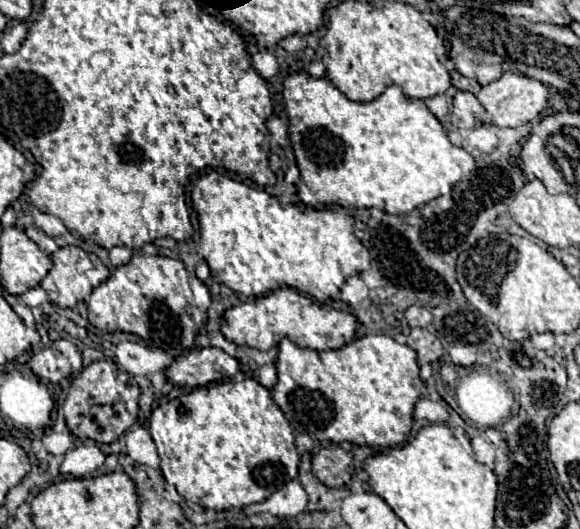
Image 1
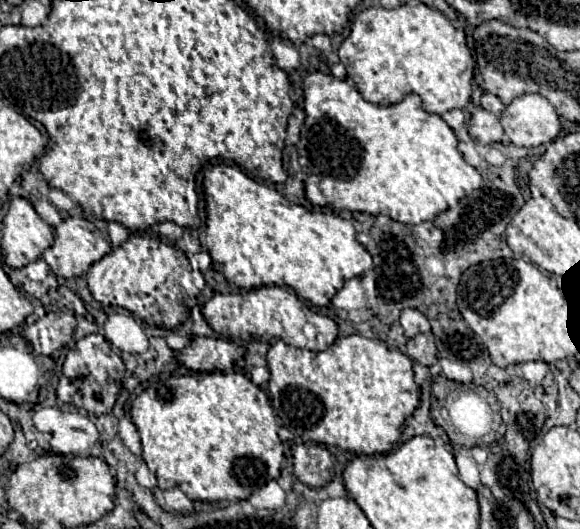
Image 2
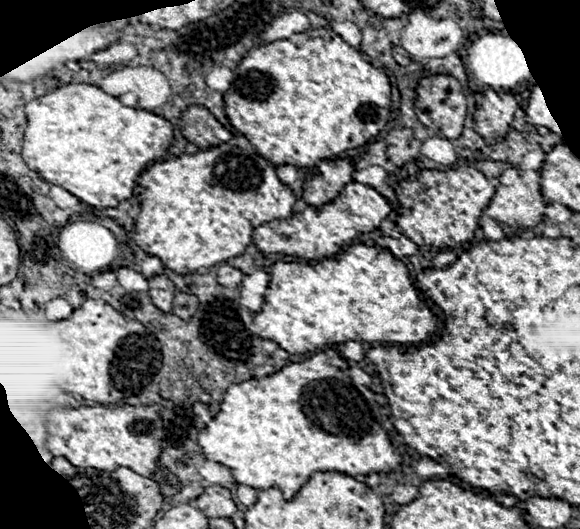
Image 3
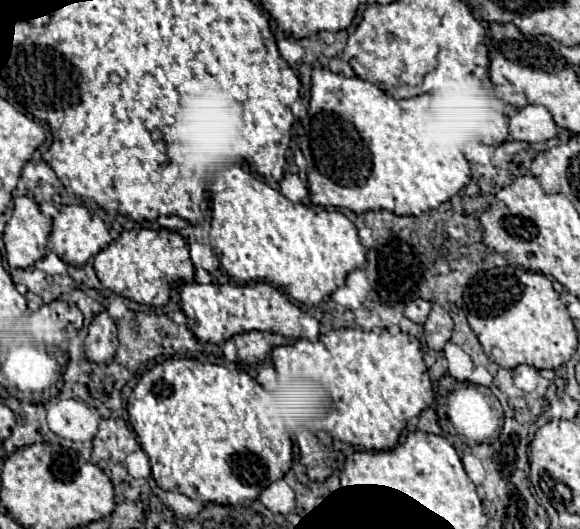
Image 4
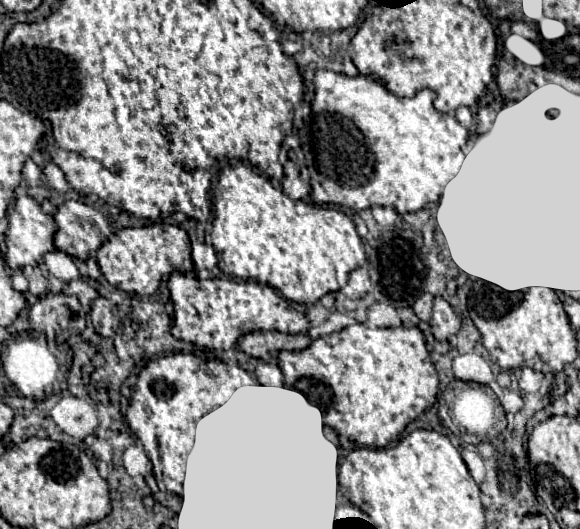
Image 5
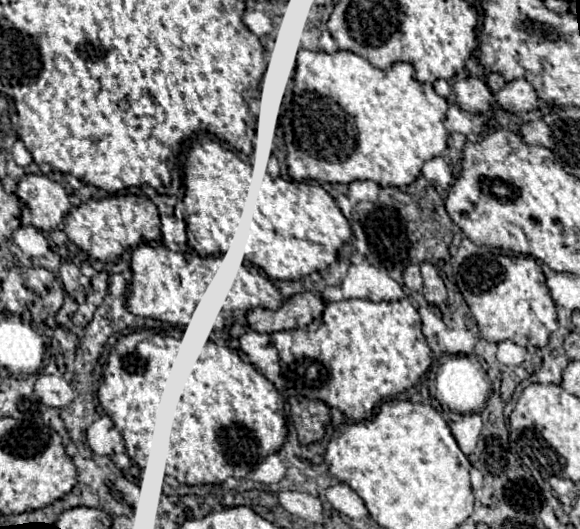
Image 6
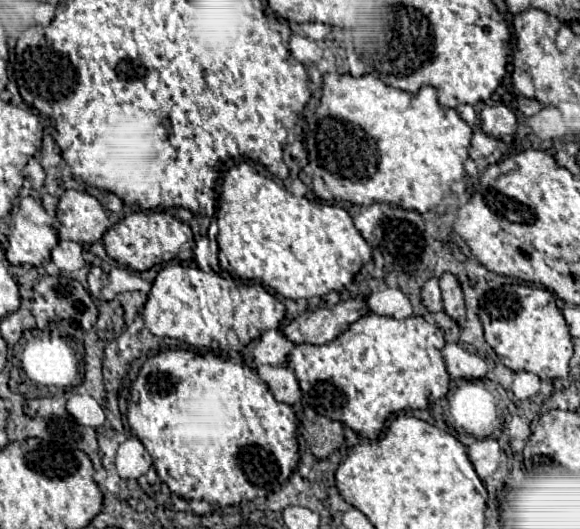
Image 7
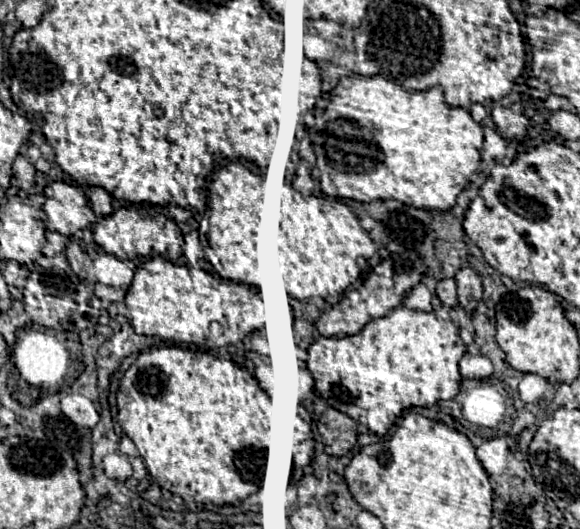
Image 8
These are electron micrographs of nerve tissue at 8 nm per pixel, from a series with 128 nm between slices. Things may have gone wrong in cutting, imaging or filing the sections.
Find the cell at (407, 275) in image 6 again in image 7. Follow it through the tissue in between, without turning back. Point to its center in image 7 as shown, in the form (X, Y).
(432, 299)

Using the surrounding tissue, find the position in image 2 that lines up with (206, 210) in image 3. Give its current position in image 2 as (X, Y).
(352, 386)

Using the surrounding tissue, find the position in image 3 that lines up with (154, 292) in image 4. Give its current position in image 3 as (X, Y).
(425, 194)

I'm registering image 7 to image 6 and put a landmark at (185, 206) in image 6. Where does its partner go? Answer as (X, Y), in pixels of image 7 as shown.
(217, 230)

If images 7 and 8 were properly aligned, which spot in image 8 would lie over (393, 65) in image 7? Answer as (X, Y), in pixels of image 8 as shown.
(401, 66)

